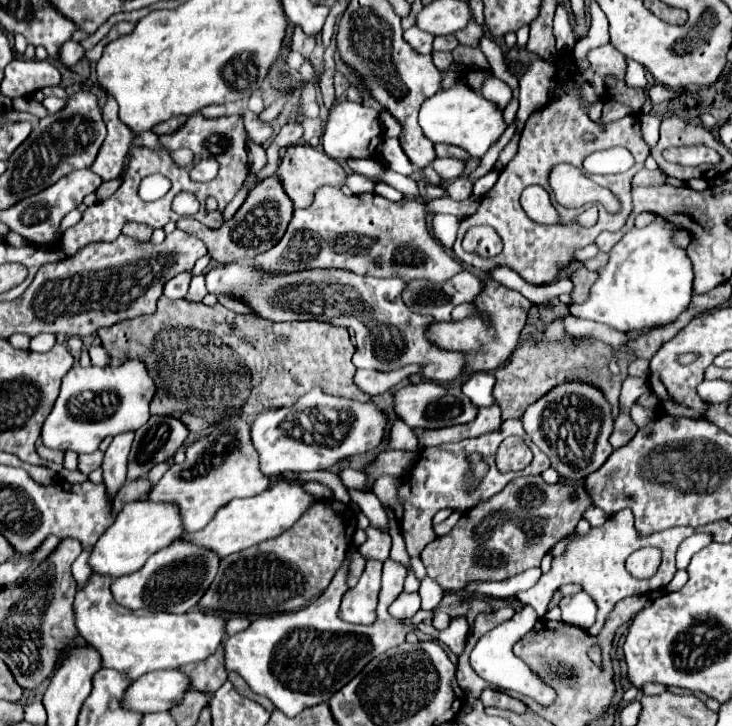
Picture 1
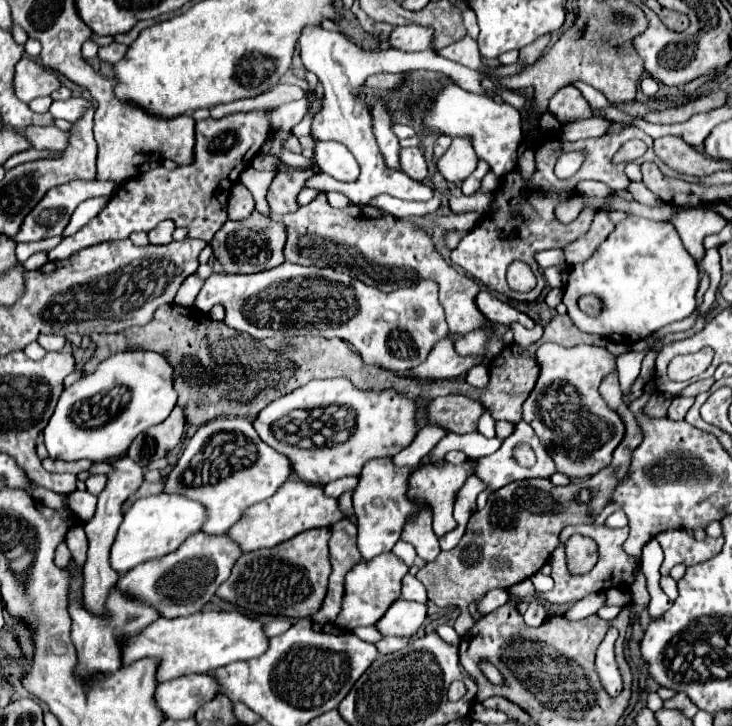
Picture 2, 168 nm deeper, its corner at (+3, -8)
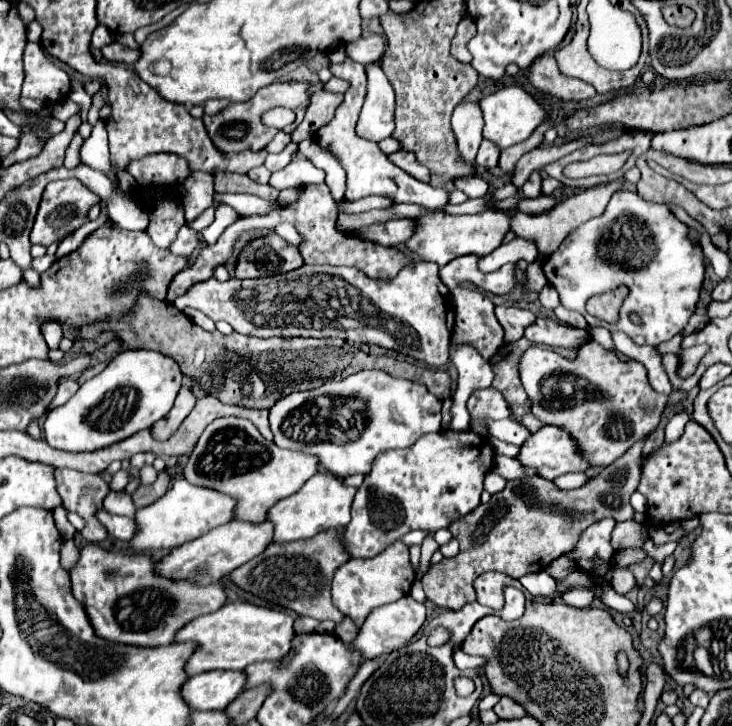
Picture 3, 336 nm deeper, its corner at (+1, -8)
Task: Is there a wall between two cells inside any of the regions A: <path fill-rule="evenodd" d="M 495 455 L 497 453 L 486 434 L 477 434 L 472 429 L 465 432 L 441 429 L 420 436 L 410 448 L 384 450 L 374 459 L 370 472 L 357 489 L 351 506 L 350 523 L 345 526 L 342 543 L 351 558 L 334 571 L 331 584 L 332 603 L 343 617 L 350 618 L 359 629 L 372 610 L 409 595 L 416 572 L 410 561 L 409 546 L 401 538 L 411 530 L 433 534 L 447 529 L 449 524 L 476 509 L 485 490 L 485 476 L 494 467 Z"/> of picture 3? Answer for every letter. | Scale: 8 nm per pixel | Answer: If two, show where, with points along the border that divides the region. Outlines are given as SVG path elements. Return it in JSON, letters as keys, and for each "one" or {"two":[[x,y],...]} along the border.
{"A":{"two":[[400,539],[387,545],[377,555],[372,557],[351,557]]}}

